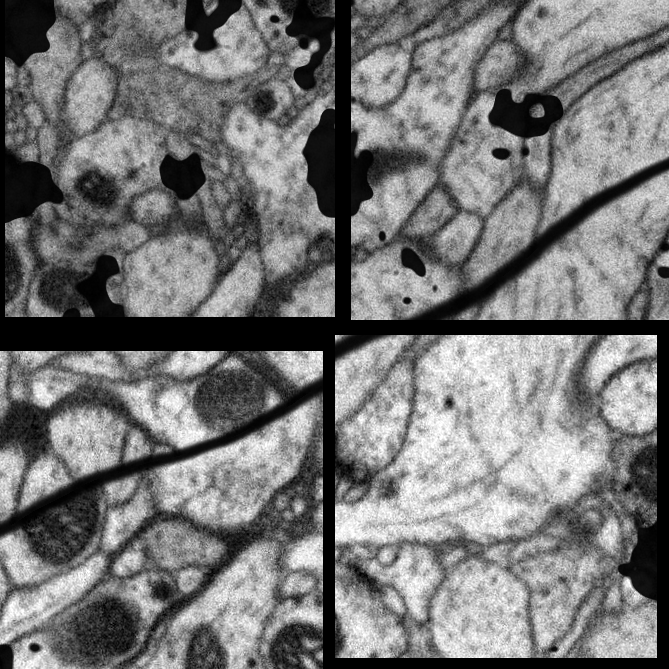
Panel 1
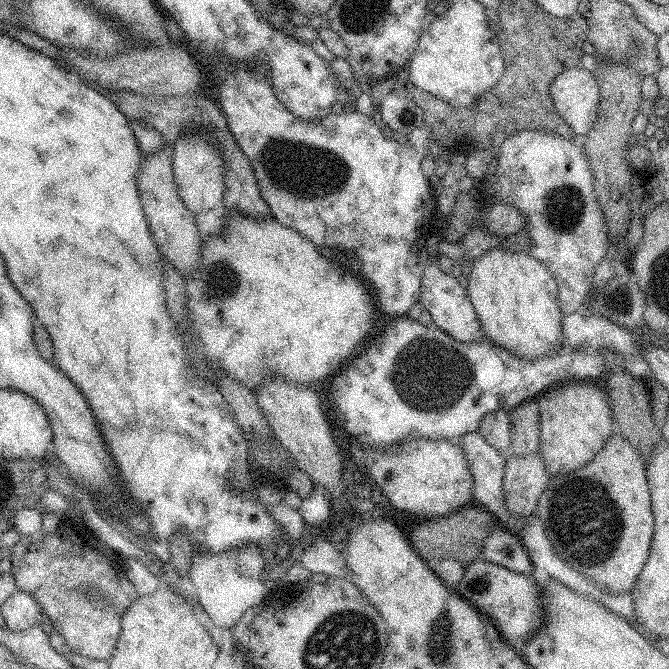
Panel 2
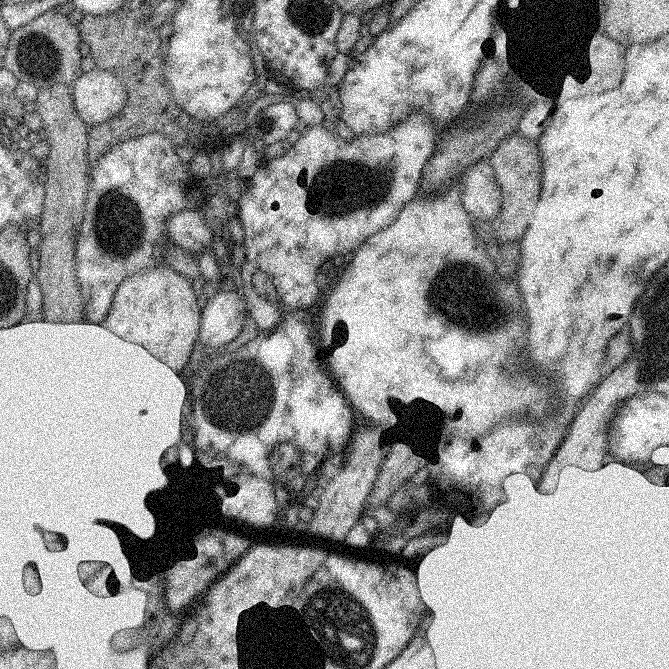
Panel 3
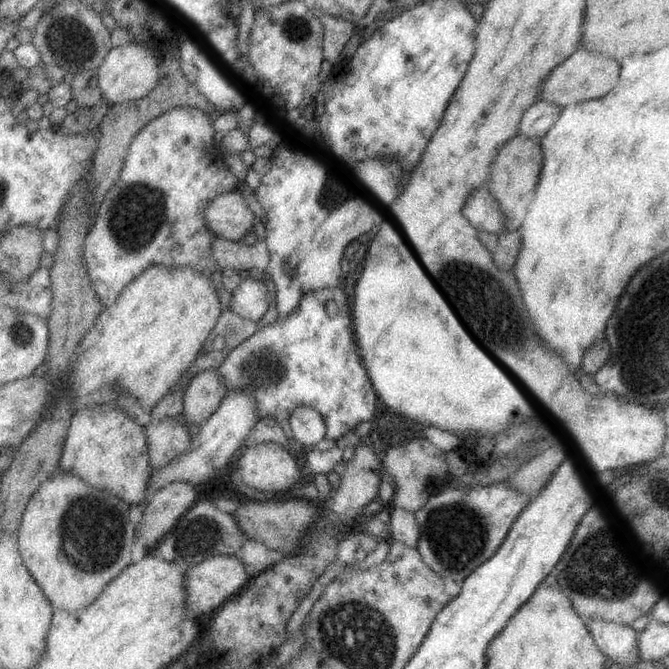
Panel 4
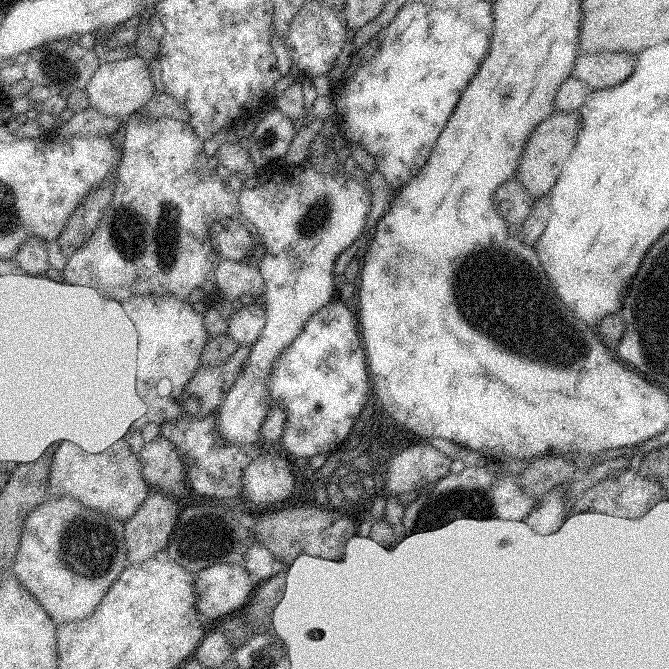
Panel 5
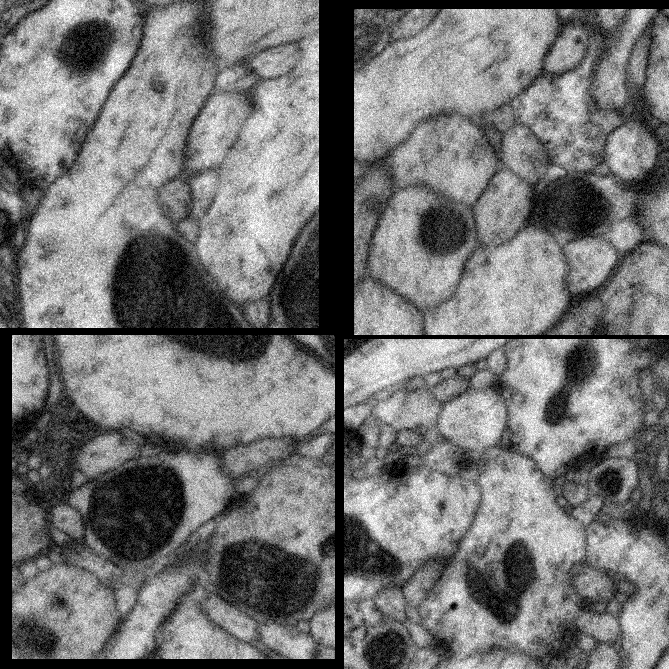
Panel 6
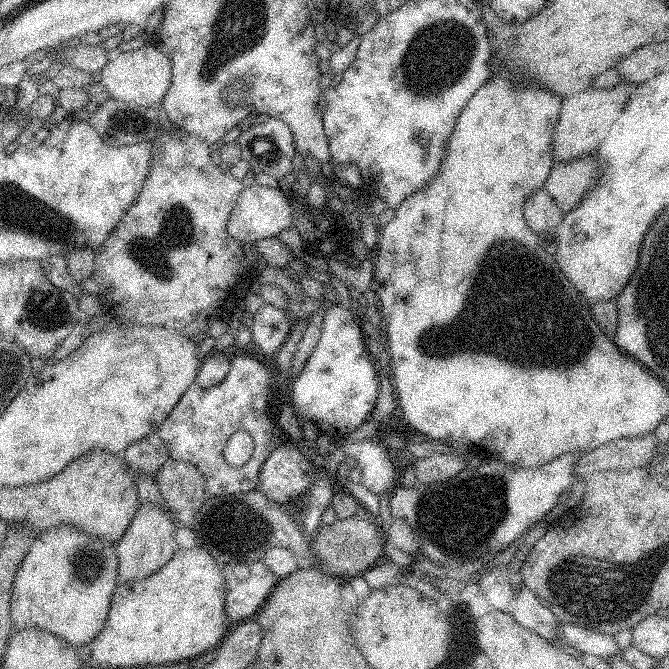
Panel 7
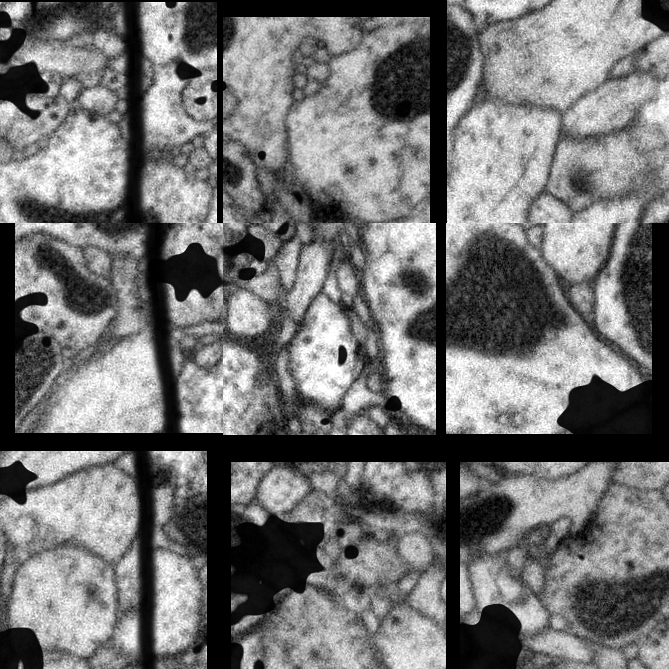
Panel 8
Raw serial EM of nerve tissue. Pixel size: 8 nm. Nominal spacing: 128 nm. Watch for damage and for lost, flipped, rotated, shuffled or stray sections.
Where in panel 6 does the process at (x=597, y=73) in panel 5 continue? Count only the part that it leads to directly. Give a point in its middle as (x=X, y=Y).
(x=270, y=63)

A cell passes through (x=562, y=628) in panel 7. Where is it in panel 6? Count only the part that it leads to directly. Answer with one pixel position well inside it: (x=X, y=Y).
(x=301, y=647)

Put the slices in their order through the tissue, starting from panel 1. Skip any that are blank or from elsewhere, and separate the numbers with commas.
1, 2, 3, 4, 5, 6, 7, 8

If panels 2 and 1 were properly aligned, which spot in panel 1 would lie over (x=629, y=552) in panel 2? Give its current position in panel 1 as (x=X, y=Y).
(x=19, y=553)

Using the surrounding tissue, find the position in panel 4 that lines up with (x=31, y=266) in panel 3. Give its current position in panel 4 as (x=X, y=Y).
(x=38, y=253)

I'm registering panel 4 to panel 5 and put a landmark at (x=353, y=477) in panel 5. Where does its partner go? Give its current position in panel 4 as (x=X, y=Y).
(x=363, y=468)

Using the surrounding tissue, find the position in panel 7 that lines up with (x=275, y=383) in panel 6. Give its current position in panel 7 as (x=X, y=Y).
(x=598, y=394)

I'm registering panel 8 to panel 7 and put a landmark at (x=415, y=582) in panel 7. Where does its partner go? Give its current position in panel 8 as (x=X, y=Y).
(x=414, y=598)

